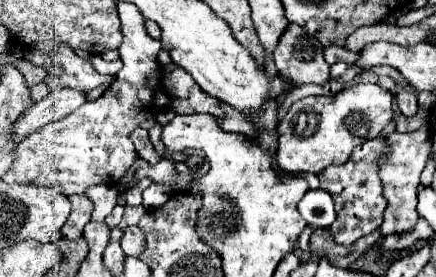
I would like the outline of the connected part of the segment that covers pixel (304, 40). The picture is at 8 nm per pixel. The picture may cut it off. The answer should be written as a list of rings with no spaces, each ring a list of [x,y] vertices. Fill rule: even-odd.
[[[290,24],[282,34],[274,50],[274,64],[280,78],[284,78],[288,84],[288,88],[278,98],[278,106],[282,106],[288,92],[298,84],[324,86],[328,82],[330,66],[324,62],[322,44],[308,32],[300,30],[296,24]]]

